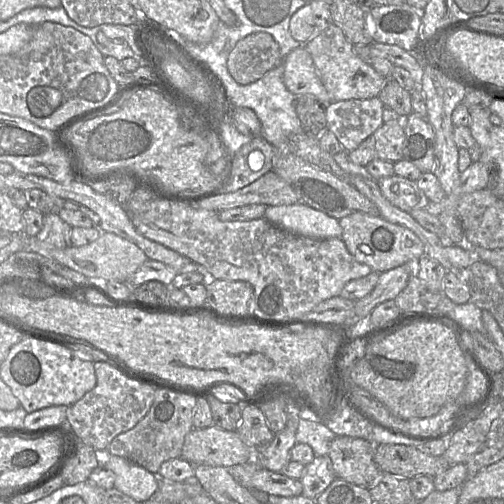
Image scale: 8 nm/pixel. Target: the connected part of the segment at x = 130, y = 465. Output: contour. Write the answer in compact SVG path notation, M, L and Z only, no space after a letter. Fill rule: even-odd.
M101 455L103 464L114 472L114 487L139 503L149 500L158 488L158 475L123 457Z

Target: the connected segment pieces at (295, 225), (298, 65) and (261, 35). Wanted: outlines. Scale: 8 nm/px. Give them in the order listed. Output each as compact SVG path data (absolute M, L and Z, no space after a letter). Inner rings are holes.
M303 203L267 206L264 218L294 234L313 238L341 238L339 219Z
M304 45L293 49L286 56L283 80L287 89L295 96L313 95L324 103L331 102L313 59Z
M256 32L241 39L227 58L227 69L240 85L251 84L278 65L280 48L266 32Z

